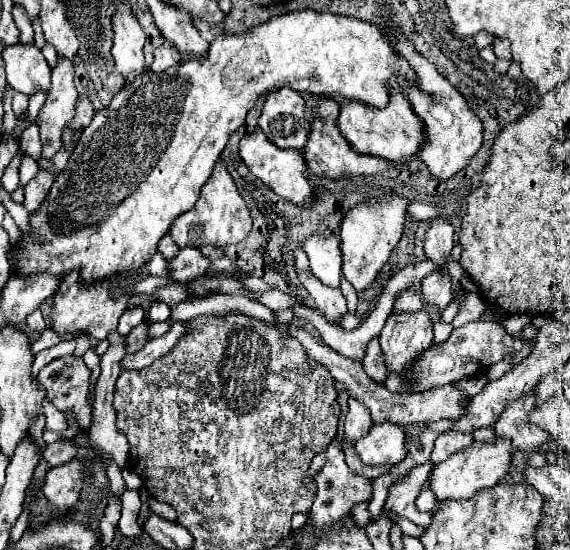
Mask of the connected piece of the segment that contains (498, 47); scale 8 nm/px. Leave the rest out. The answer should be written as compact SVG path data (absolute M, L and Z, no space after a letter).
M495 38L493 40L493 52L495 52L497 58L511 58L509 40L507 38Z

